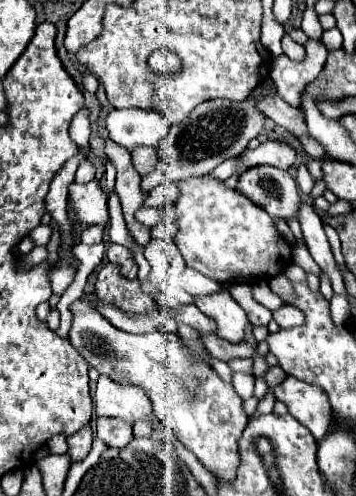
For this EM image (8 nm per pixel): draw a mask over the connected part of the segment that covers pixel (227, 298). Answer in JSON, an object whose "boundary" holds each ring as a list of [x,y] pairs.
{"boundary":[[[228,289],[210,297],[198,297],[196,307],[216,321],[216,335],[230,343],[242,343],[250,319],[246,311],[234,301]]]}

